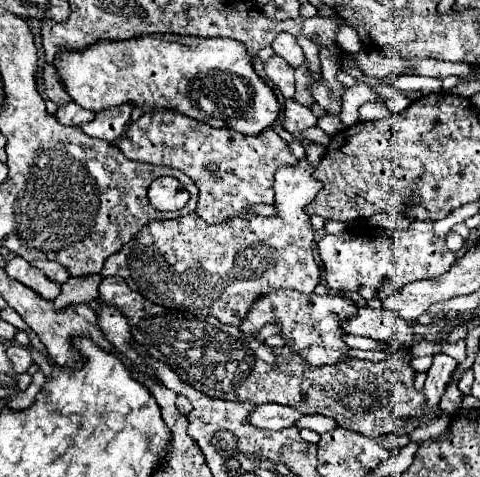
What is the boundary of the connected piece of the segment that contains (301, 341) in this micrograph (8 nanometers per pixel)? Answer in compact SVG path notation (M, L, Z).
M274 290L262 298L258 298L248 316L242 320L240 330L254 334L268 322L280 322L282 324L282 336L286 338L288 346L294 348L304 360L308 360L314 366L324 364L336 364L338 360L344 360L348 356L348 346L344 344L340 322L354 316L356 304L350 298L338 296L338 294L300 294L294 290Z

